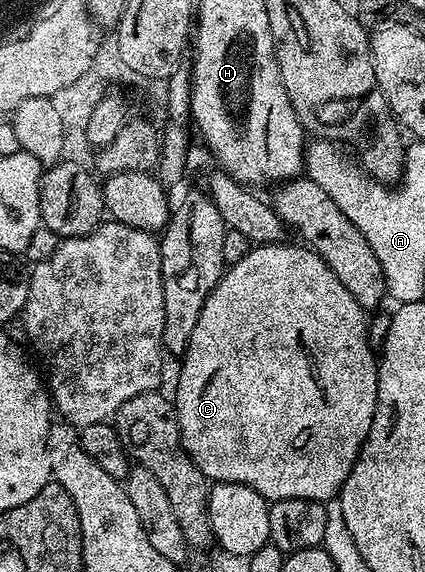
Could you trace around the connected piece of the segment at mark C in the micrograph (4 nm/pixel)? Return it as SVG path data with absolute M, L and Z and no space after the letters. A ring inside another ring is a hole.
M254 245L247 256L232 263L222 274L219 284L215 284L211 296L207 296L207 304L203 304L203 312L199 312L199 324L195 324L195 332L191 332L191 340L180 359L182 362L181 371L177 374L175 409L182 446L210 483L243 484L248 489L259 492L262 499L273 502L284 498L306 498L326 503L340 495L341 485L347 480L367 440L367 432L371 432L371 420L375 416L377 403L377 358L369 346L366 311L361 309L355 296L351 296L351 292L347 292L347 288L339 284L339 276L335 276L335 272L331 272L324 260L308 246L289 245Z

